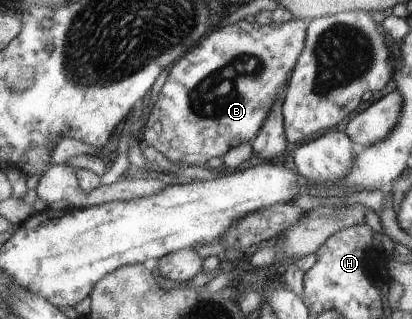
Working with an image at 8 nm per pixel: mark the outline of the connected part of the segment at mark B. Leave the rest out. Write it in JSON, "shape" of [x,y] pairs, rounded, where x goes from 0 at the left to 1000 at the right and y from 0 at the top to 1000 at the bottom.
{"shape":[[[711,53],[699,69],[646,82],[585,63],[570,78],[510,94],[468,160],[437,179],[408,229],[345,411],[350,458],[371,458],[420,511],[498,527],[517,492],[546,492],[568,461],[626,429],[675,307],[694,285],[704,235],[743,154],[752,60]]]}

